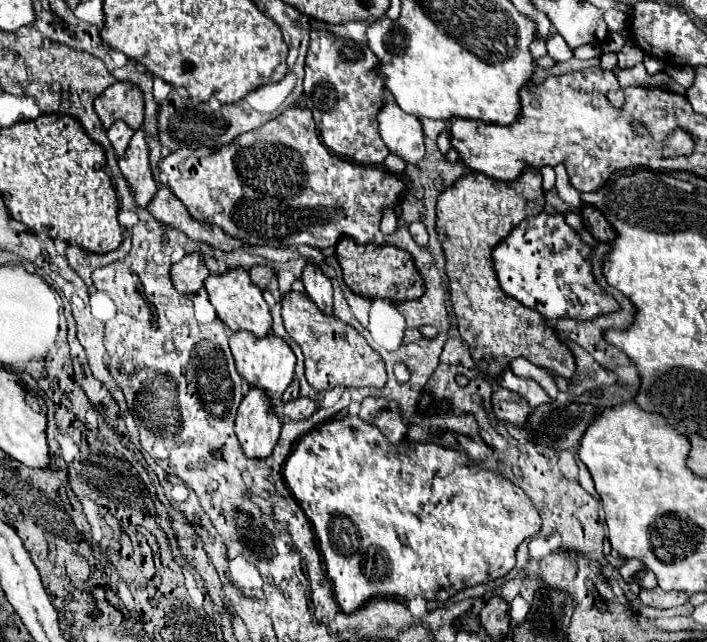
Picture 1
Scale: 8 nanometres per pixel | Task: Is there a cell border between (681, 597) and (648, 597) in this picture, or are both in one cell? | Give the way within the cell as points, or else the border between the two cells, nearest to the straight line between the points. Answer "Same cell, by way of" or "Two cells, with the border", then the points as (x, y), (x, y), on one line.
Same cell, by way of (680, 600), (654, 595)

